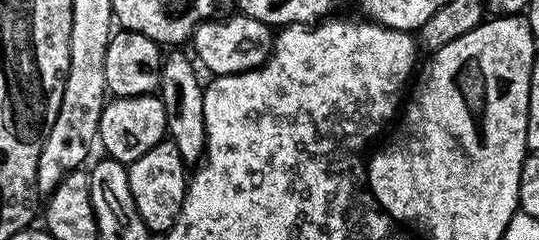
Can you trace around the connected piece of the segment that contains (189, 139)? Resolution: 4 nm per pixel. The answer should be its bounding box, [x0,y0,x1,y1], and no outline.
[158,50,208,166]

